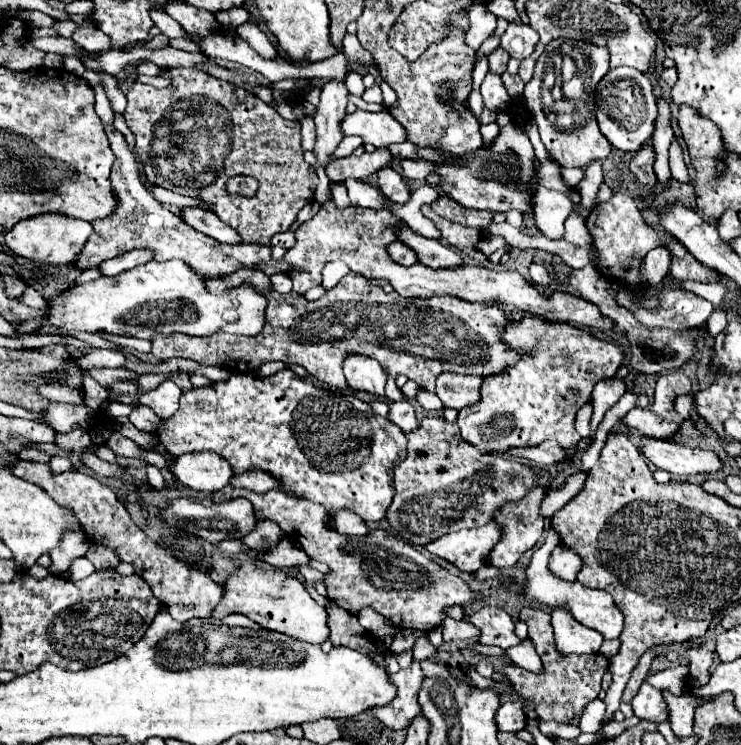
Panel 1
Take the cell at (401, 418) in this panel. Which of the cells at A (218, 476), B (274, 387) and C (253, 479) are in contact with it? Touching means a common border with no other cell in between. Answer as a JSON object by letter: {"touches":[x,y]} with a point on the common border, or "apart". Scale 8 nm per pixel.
{"A":"apart","B":{"touches":[395,425]},"C":"apart"}

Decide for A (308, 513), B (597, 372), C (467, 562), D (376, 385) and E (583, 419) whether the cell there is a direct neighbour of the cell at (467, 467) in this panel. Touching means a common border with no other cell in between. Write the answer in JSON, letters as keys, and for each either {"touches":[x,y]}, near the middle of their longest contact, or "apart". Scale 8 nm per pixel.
{"A":{"touches":[403,539]},"B":{"touches":[475,446]},"C":{"touches":[458,530]},"D":"apart","E":"apart"}

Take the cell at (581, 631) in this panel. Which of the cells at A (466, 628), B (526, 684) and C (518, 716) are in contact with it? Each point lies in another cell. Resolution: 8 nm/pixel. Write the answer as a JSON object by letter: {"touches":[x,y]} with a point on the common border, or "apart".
{"A":"apart","B":{"touches":[556,645]},"C":"apart"}

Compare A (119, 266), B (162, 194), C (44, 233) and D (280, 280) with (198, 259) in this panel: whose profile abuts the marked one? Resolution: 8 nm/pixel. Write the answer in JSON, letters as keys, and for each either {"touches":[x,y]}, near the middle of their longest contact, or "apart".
{"A":{"touches":[127,252]},"B":{"touches":[161,202]},"C":{"touches":[83,246]},"D":{"touches":[278,273]}}

